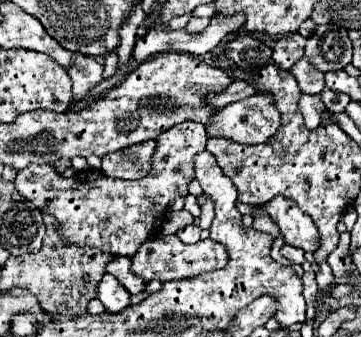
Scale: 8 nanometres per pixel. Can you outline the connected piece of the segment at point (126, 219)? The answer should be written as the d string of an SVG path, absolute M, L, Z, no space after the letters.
M180 122L164 130L156 138L150 174L140 180L120 180L102 174L100 170L84 170L70 178L56 172L50 164L31 164L18 172L16 190L30 200L42 214L58 220L58 234L76 246L106 250L114 256L132 258L138 248L152 238L168 212L168 206L178 194L188 194L188 184L194 178L192 158L206 148L206 126L200 122Z

